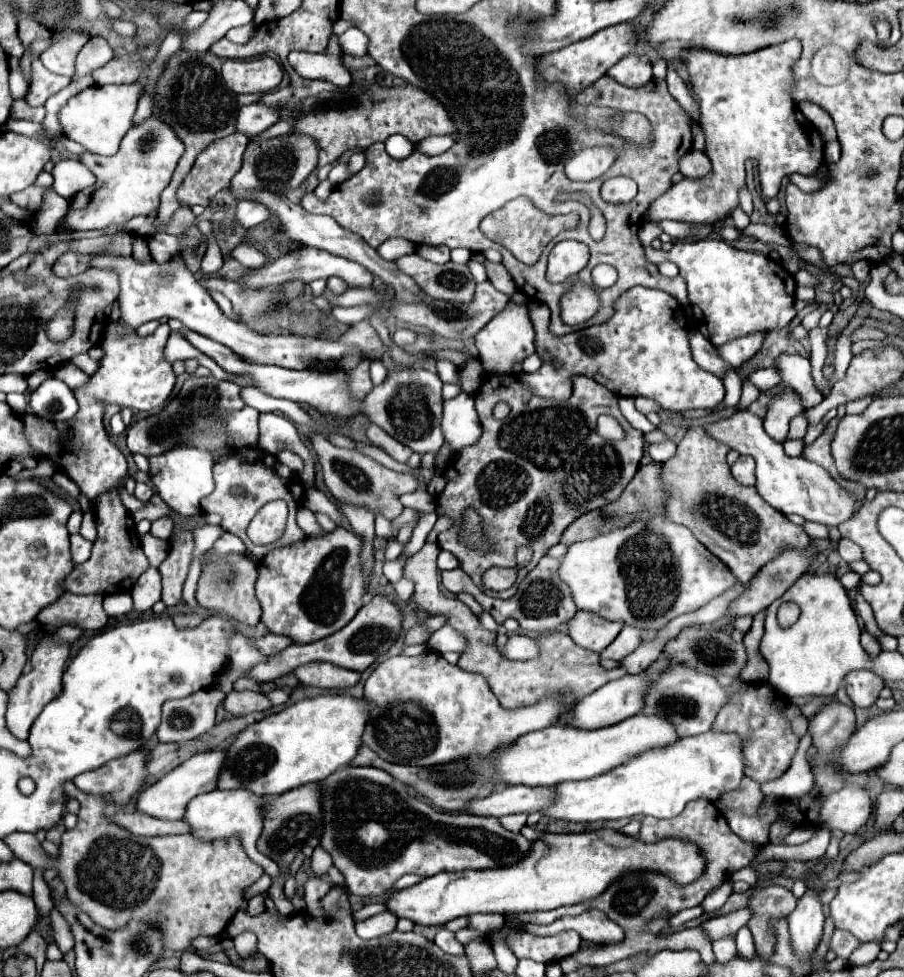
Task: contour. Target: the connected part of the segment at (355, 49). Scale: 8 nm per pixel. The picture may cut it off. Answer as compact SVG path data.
M349 28L347 32L343 32L339 36L339 44L341 44L341 50L351 56L367 54L367 36L357 28Z

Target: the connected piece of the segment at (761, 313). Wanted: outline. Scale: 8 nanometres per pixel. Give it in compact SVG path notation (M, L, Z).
M719 238L675 242L667 252L644 246L644 252L646 259L656 265L673 260L679 266L679 274L687 282L695 326L715 346L755 330L785 328L795 316L795 278L769 256L737 250Z

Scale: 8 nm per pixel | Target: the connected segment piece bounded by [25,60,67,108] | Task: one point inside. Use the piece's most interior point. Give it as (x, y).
(44, 83)

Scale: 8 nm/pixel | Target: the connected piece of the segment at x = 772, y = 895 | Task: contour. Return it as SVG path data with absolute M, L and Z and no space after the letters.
M767 886L753 892L749 902L749 908L753 910L753 922L747 926L753 932L755 946L761 956L769 956L775 944L775 936L769 930L769 920L775 916L789 916L795 906L797 898L783 886Z

